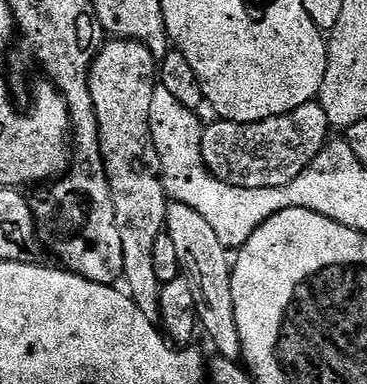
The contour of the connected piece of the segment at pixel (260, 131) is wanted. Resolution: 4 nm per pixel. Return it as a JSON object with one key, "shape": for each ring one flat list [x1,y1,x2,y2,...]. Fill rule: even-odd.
{"shape":[[319,102,303,104,293,112,266,118,262,122,253,124,239,124,233,120,219,118,213,119,213,121,213,124,209,123,204,131,204,146,200,151,204,156,204,163,208,165,208,170,216,176,223,177,234,186,250,190,266,190,294,182,294,178,298,178,318,158,325,144,330,140,330,134,328,134,330,125,326,110]]}

